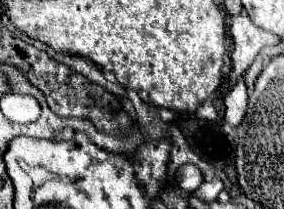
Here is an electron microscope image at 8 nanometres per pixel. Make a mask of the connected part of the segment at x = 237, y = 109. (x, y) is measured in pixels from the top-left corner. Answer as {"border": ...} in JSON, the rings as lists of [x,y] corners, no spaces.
{"border":[[[240,78],[238,84],[226,94],[224,104],[226,104],[226,122],[228,122],[232,128],[238,128],[240,122],[242,122],[242,118],[244,118],[246,104],[248,104],[248,92],[246,92],[246,84],[242,82],[242,78]]]}

